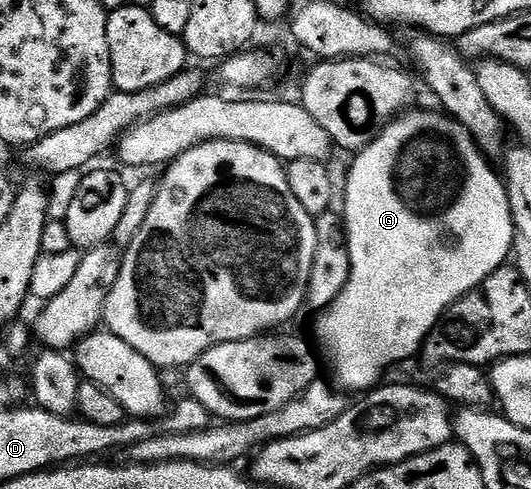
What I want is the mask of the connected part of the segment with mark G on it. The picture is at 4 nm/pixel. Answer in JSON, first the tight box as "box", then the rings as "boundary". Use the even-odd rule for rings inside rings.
{"box":[315,109,515,392],"boundary":[[[408,109],[400,114],[395,121],[388,122],[383,127],[383,131],[365,149],[354,155],[355,163],[352,164],[351,171],[347,174],[347,195],[344,198],[342,195],[341,198],[341,206],[343,202],[341,217],[345,223],[346,247],[351,257],[351,275],[343,291],[335,297],[335,306],[339,308],[343,306],[343,315],[340,318],[333,319],[331,326],[327,326],[323,316],[316,317],[319,319],[315,322],[315,338],[319,341],[320,346],[318,346],[318,349],[321,354],[321,349],[323,349],[323,354],[327,357],[328,364],[331,365],[331,374],[335,377],[336,383],[334,382],[334,385],[343,392],[350,391],[351,382],[358,380],[359,373],[372,373],[372,379],[367,378],[363,382],[364,391],[370,392],[376,389],[377,384],[384,381],[382,372],[375,370],[375,366],[381,365],[382,362],[388,362],[389,365],[395,366],[398,362],[413,357],[414,354],[416,357],[422,351],[423,343],[426,342],[427,337],[432,330],[438,327],[441,319],[450,311],[451,307],[459,299],[464,298],[469,291],[480,286],[490,274],[504,265],[513,254],[515,225],[511,219],[511,202],[507,198],[504,179],[500,177],[497,170],[495,172],[494,168],[491,167],[494,165],[489,161],[487,155],[479,149],[479,145],[473,140],[471,133],[458,120],[446,112],[440,112],[438,109],[435,109],[436,111],[415,109]],[[351,322],[353,325],[359,326],[359,330],[353,331],[352,334]]]}

